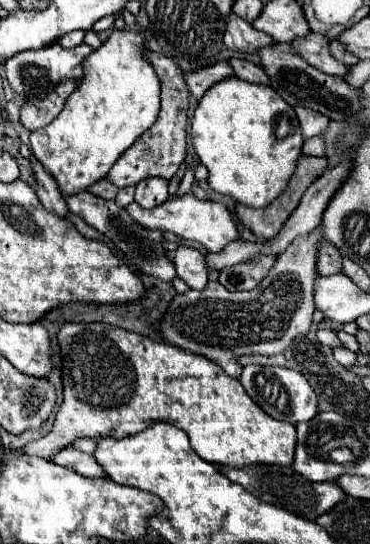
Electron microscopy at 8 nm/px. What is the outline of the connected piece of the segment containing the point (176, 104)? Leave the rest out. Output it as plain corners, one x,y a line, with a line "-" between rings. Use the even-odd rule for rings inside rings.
146,50
144,56
154,66
154,70
160,78
162,108
160,108
160,114
158,114
154,126
144,136
140,136
140,140
136,144
132,144
132,148
108,172
108,178
118,188
136,186
140,180
146,180
152,176
160,176
164,180
170,180
178,172
180,164
186,158
186,124
188,124
190,92
188,92
188,84
184,80
184,72
180,70
180,66
172,58
166,58
158,52

